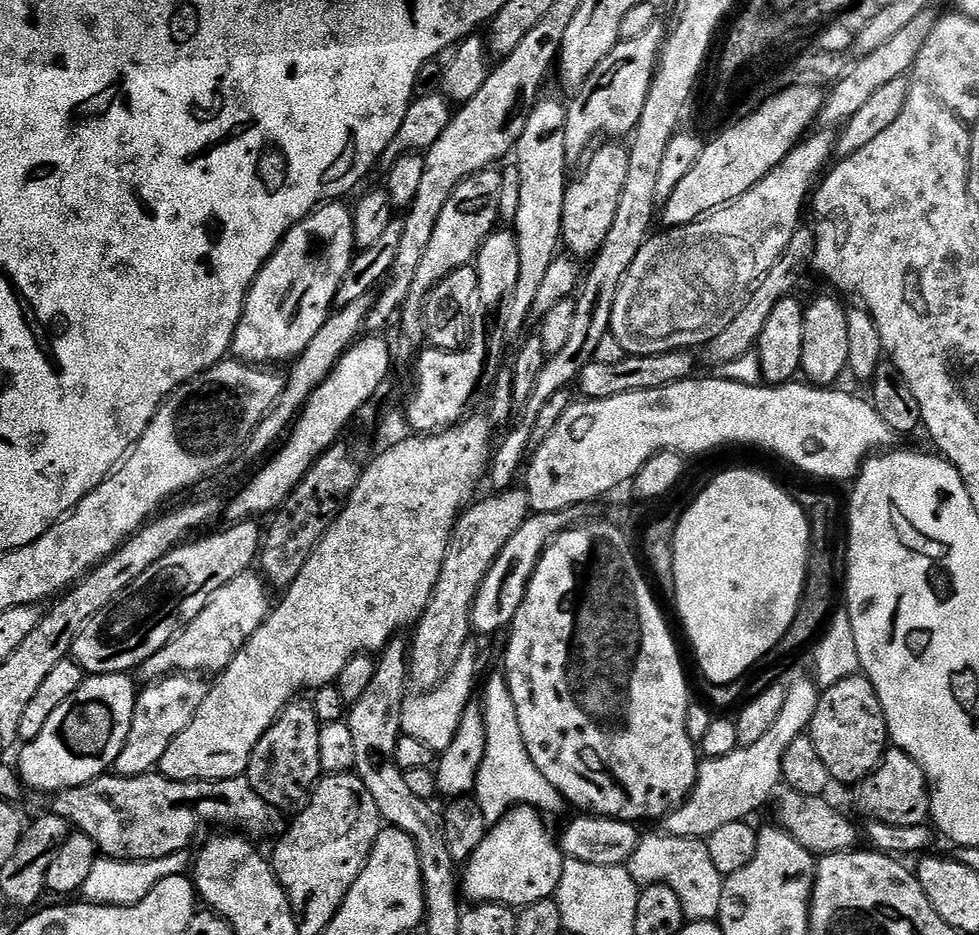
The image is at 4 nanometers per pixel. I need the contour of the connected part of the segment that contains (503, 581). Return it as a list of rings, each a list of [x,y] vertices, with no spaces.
[[[567,508],[565,512],[532,512],[526,518],[526,522],[522,522],[522,526],[518,526],[518,530],[511,536],[510,542],[506,542],[506,546],[502,546],[502,554],[498,554],[494,566],[490,566],[476,595],[476,601],[472,607],[472,627],[477,633],[500,631],[503,633],[511,625],[512,619],[518,614],[518,610],[526,598],[530,578],[534,574],[542,554],[557,536],[562,535],[577,523],[576,515],[578,512],[574,508]]]

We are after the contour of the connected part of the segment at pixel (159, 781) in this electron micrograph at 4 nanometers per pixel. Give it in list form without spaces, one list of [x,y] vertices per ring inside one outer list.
[[[105,774],[77,788],[59,793],[59,815],[75,831],[86,834],[94,842],[97,853],[109,860],[157,860],[175,852],[183,852],[203,828],[213,824],[216,830],[243,830],[249,837],[264,836],[276,824],[277,813],[262,802],[258,790],[250,786],[247,775],[225,780],[171,780],[159,774],[118,776]]]

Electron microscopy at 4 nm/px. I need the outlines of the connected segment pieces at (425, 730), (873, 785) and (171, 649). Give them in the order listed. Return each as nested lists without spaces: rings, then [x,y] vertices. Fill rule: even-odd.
[[[469,642],[462,650],[454,670],[437,688],[431,688],[428,692],[420,692],[411,698],[405,699],[402,710],[401,733],[410,738],[418,738],[426,746],[430,746],[433,754],[439,754],[454,742],[454,734],[458,730],[458,722],[462,722],[462,714],[473,703],[472,691],[476,688],[476,655],[480,648],[476,642]]]
[[[889,747],[879,766],[855,785],[854,792],[857,810],[868,816],[869,821],[886,822],[890,826],[918,826],[929,819],[928,779],[922,766],[918,766],[918,762],[901,748]]]
[[[249,570],[238,574],[234,582],[222,586],[214,598],[174,639],[158,654],[154,654],[144,664],[140,665],[139,675],[145,676],[145,681],[155,682],[173,674],[204,674],[212,672],[219,674],[246,646],[246,642],[268,619],[270,603],[268,604],[269,585],[259,571]]]

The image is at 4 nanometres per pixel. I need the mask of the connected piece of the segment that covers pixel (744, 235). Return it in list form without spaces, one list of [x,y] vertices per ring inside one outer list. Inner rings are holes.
[[[820,130],[817,136],[809,135],[793,148],[792,153],[778,167],[770,170],[770,174],[766,174],[766,178],[762,178],[762,182],[758,182],[750,190],[746,190],[746,194],[742,194],[742,198],[738,198],[733,204],[719,208],[717,212],[711,212],[708,216],[701,216],[692,224],[681,228],[669,228],[663,233],[665,236],[656,234],[647,240],[642,246],[642,250],[638,250],[638,258],[634,258],[634,266],[630,266],[630,270],[618,290],[618,299],[614,301],[614,318],[610,335],[618,338],[618,342],[622,342],[622,350],[626,350],[630,356],[657,356],[663,352],[696,350],[696,347],[699,349],[701,346],[708,345],[714,338],[718,338],[718,334],[722,334],[722,330],[726,330],[726,326],[730,326],[730,322],[734,322],[734,318],[738,318],[738,314],[742,314],[742,310],[746,310],[748,299],[756,293],[756,287],[762,282],[762,278],[766,278],[766,274],[770,274],[774,262],[778,262],[782,258],[786,246],[790,246],[790,238],[794,238],[794,234],[802,227],[800,215],[804,212],[804,203],[807,200],[809,203],[822,173],[829,167],[828,159],[833,159],[836,139],[837,137],[828,130]]]

